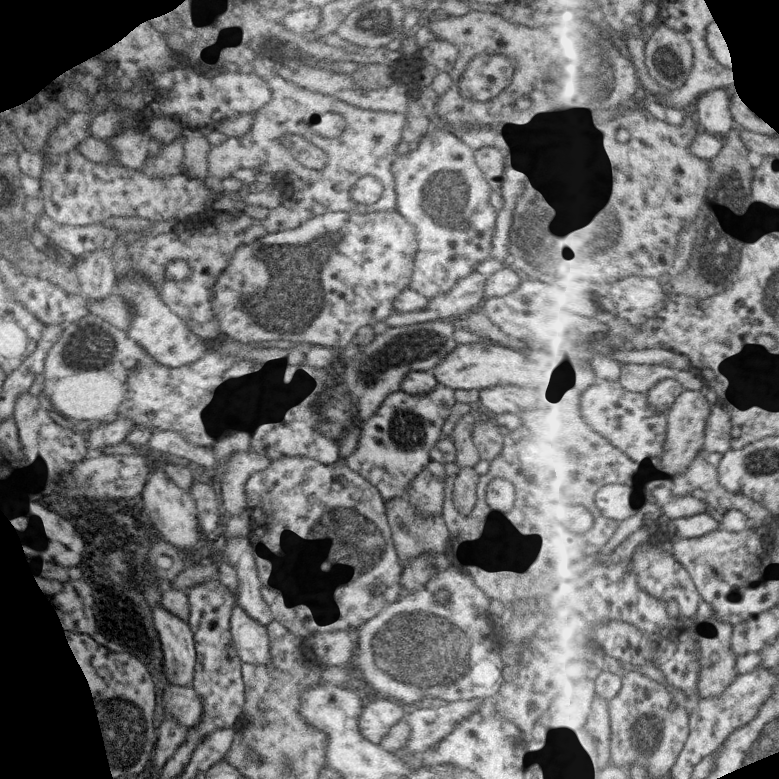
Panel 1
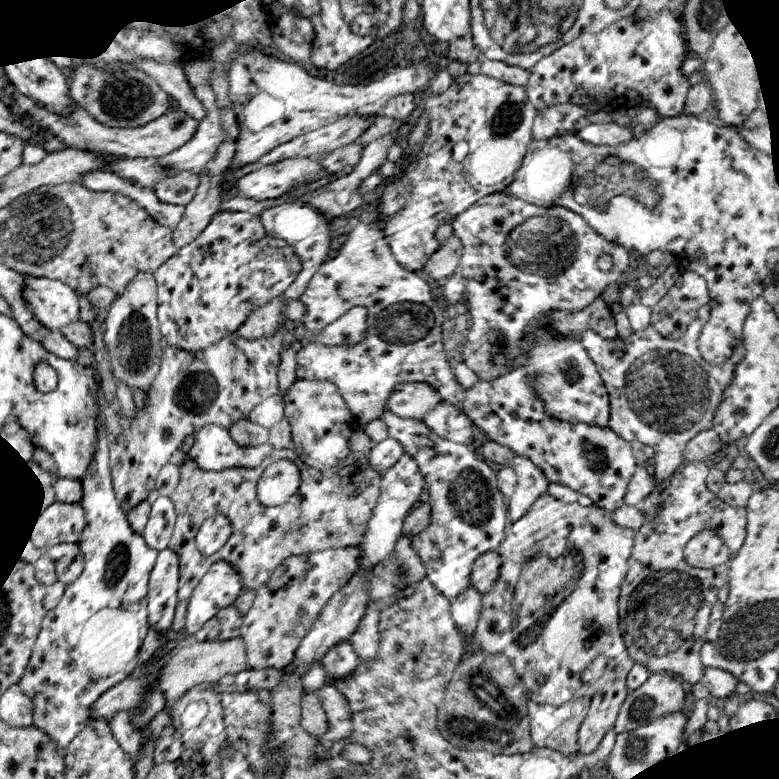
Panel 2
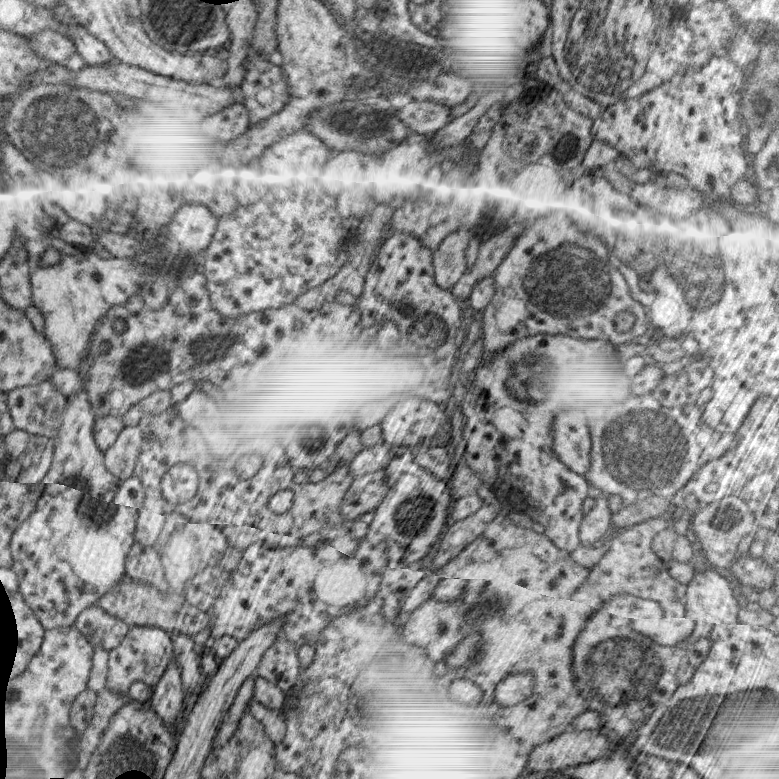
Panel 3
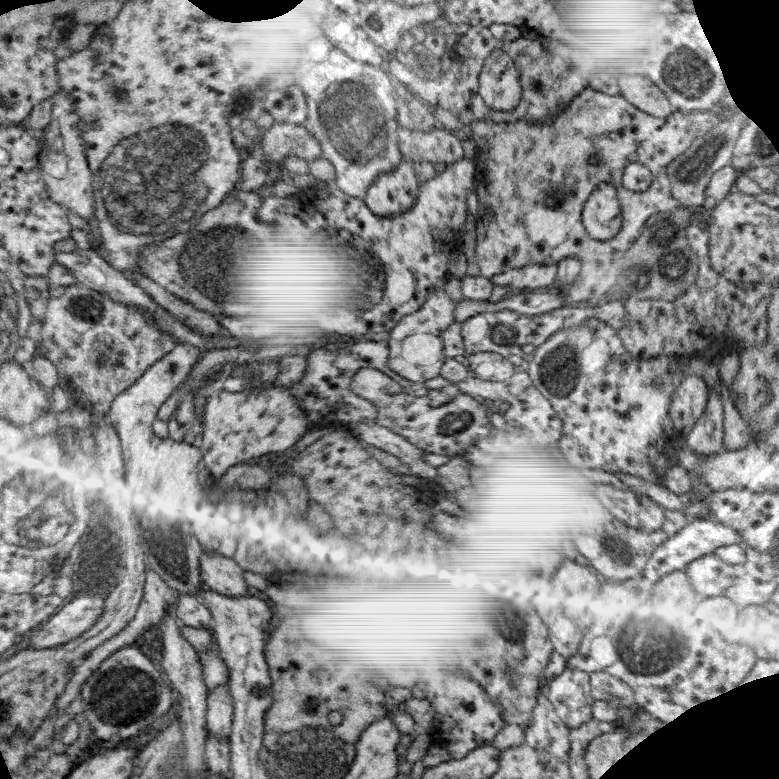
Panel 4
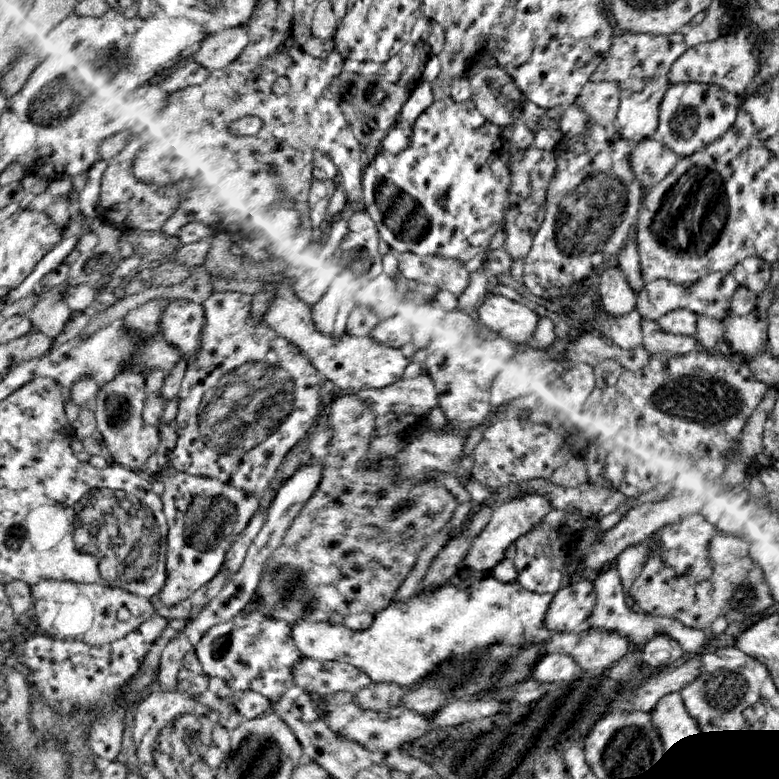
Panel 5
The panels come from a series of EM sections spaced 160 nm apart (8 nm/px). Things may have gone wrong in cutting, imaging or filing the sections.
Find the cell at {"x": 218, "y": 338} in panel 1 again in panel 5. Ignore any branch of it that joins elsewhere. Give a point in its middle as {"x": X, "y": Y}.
{"x": 203, "y": 517}

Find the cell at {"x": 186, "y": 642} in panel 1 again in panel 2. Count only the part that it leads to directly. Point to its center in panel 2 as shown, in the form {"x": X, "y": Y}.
{"x": 153, "y": 140}

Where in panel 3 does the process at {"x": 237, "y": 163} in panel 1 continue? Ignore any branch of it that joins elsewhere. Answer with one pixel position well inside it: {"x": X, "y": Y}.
{"x": 638, "y": 448}

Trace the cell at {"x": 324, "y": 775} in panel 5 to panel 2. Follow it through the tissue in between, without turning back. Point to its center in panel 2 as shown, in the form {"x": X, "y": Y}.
{"x": 443, "y": 10}

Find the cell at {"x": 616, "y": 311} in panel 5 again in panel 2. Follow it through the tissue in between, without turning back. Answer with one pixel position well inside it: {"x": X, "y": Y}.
{"x": 160, "y": 586}

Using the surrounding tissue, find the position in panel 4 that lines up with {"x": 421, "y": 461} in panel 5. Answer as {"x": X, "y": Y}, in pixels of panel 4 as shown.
{"x": 305, "y": 417}

